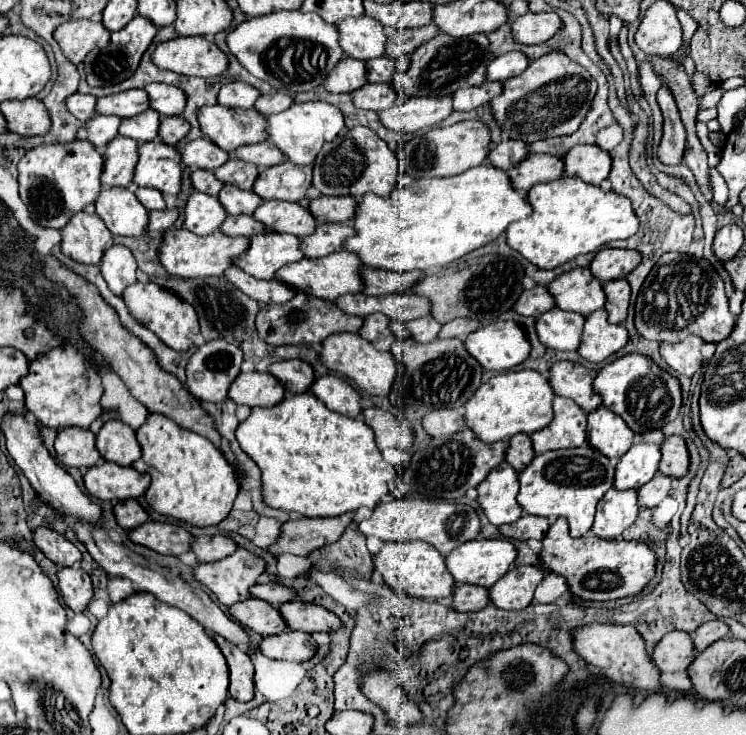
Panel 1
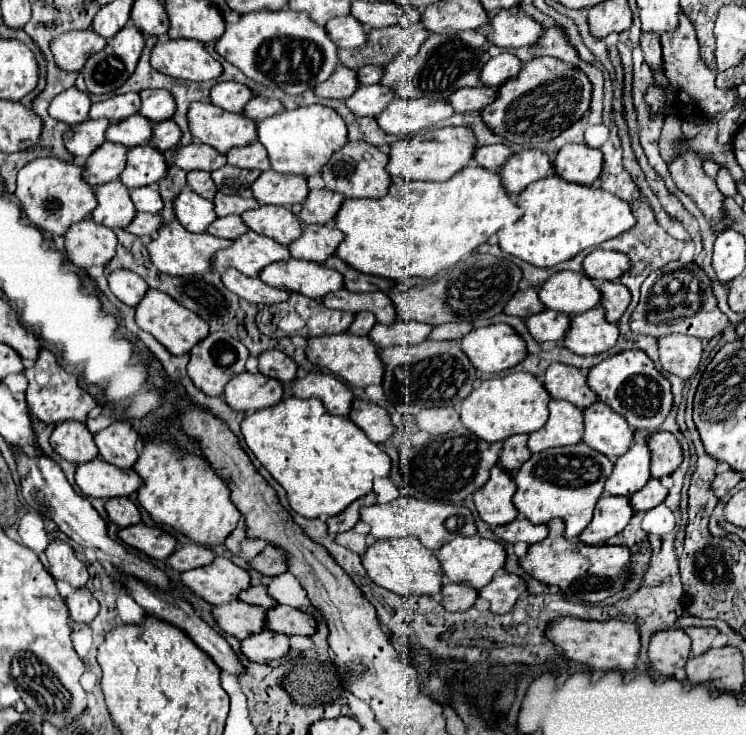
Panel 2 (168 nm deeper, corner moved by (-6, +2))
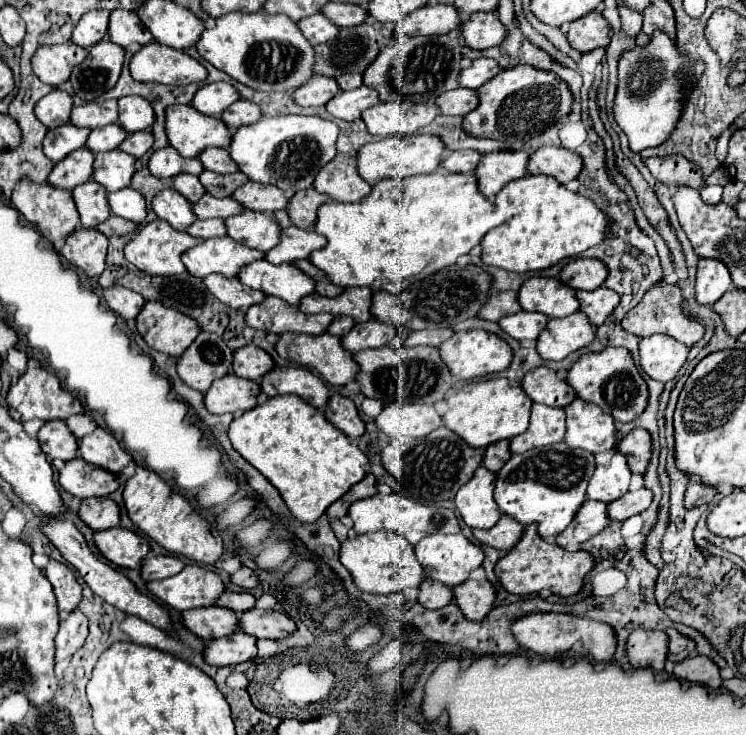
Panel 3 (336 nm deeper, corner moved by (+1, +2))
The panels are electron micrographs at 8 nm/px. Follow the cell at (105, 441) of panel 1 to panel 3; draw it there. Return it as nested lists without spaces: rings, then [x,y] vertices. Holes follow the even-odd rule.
[[[101,427],[79,441],[79,453],[87,463],[107,469],[113,475],[119,475],[131,461],[131,455],[117,443],[117,439]]]

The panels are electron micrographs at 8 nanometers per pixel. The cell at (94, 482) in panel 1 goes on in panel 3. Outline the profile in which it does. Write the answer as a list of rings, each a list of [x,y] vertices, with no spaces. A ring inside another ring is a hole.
[[[77,457],[67,461],[63,469],[59,469],[59,485],[71,495],[87,499],[87,497],[105,497],[113,493],[119,487],[119,481],[113,473],[101,467],[91,467],[89,471],[89,463]]]

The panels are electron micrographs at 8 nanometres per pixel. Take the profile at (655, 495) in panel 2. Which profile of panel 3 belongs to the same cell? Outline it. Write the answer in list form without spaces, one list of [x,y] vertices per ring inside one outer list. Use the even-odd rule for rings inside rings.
[[[639,489],[633,493],[625,493],[625,497],[619,497],[617,501],[609,503],[609,519],[611,521],[625,521],[633,515],[643,513],[653,501],[653,495],[649,489]]]

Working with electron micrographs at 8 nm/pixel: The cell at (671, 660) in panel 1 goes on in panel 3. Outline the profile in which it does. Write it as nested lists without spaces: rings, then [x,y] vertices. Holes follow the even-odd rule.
[[[635,629],[629,639],[627,639],[627,657],[629,665],[633,669],[653,669],[653,671],[663,671],[665,659],[667,659],[667,635],[663,631],[645,631],[645,629]]]

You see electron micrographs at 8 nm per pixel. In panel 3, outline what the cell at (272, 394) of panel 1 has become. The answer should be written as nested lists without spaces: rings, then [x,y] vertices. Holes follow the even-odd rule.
[[[229,373],[213,381],[209,391],[205,393],[205,407],[213,415],[243,413],[257,405],[259,393],[259,383]]]

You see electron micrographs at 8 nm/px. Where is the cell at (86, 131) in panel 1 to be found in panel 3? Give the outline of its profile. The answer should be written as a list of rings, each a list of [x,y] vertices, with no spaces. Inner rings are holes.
[[[71,123],[61,125],[57,129],[51,129],[43,141],[43,153],[53,163],[57,163],[57,161],[65,159],[69,153],[73,153],[75,149],[81,149],[85,145],[89,133],[91,133],[89,129],[79,129]]]

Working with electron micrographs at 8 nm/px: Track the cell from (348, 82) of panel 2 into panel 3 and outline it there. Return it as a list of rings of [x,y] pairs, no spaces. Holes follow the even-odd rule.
[[[313,75],[305,85],[297,87],[297,91],[293,91],[291,97],[301,107],[319,107],[325,105],[337,93],[339,93],[339,85],[333,77]]]

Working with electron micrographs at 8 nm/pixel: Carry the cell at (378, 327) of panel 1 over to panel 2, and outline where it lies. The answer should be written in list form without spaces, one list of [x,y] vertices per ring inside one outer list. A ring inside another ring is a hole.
[[[364,311],[364,313],[356,315],[356,321],[350,325],[348,331],[354,335],[368,335],[374,325],[376,325],[376,317],[372,317],[372,313]]]

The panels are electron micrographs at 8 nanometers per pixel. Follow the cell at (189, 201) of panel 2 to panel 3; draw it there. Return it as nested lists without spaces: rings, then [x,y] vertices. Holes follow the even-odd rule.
[[[175,189],[159,191],[153,197],[151,207],[159,219],[167,221],[177,231],[185,231],[197,219],[195,213],[191,211],[191,203]]]

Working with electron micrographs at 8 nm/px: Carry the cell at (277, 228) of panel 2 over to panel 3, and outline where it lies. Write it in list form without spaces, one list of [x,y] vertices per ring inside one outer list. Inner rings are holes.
[[[247,209],[235,217],[227,217],[225,227],[231,239],[263,253],[273,249],[281,235],[281,227],[277,225],[275,217]]]

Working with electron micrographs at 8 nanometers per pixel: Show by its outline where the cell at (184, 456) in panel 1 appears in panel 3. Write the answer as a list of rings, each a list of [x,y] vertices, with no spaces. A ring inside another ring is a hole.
[[[137,467],[135,475],[127,479],[123,491],[123,503],[129,519],[173,555],[183,555],[203,565],[213,565],[223,553],[223,541],[219,535],[211,535],[207,521],[195,513],[195,509],[177,493],[173,493],[159,477],[147,467]]]

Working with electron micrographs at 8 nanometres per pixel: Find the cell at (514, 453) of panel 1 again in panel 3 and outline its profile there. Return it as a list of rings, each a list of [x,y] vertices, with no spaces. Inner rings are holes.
[[[497,441],[487,447],[487,451],[483,455],[483,467],[489,469],[491,473],[497,473],[509,461],[509,457],[511,457],[509,441]]]

